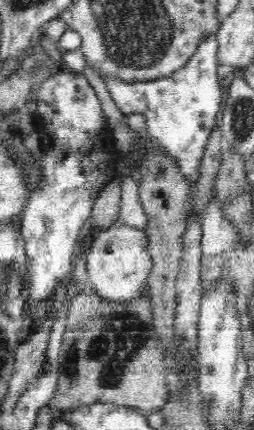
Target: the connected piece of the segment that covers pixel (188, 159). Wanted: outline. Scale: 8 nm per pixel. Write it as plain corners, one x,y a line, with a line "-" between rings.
218,32
200,43
198,53
190,62
173,74
151,81
125,83
105,77
106,87
117,107
126,116
141,113
146,117
146,133
179,164
185,178
193,184
197,181
202,157
221,109
221,86
219,86

